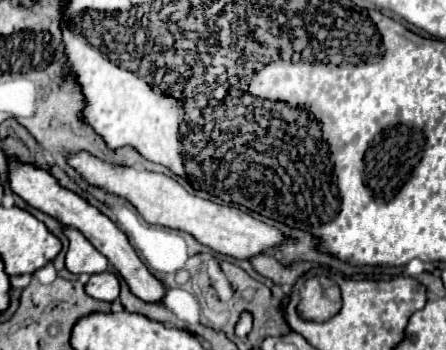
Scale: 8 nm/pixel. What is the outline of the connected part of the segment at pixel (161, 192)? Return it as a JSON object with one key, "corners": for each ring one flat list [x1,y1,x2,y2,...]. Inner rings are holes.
{"corners":[[84,150,76,152,76,154,68,154,68,164,84,178,86,184,102,188,114,196,128,200,142,214,142,218,146,222,158,224,164,228,182,230,182,232,194,236,200,244,204,244,220,254,248,260,250,256,258,256,284,240,280,230,252,218,248,212,242,212,228,204,218,204,218,202,194,196,194,194,186,192,170,176,148,172,148,170,136,170,132,166,124,168,118,164,108,164]]}

